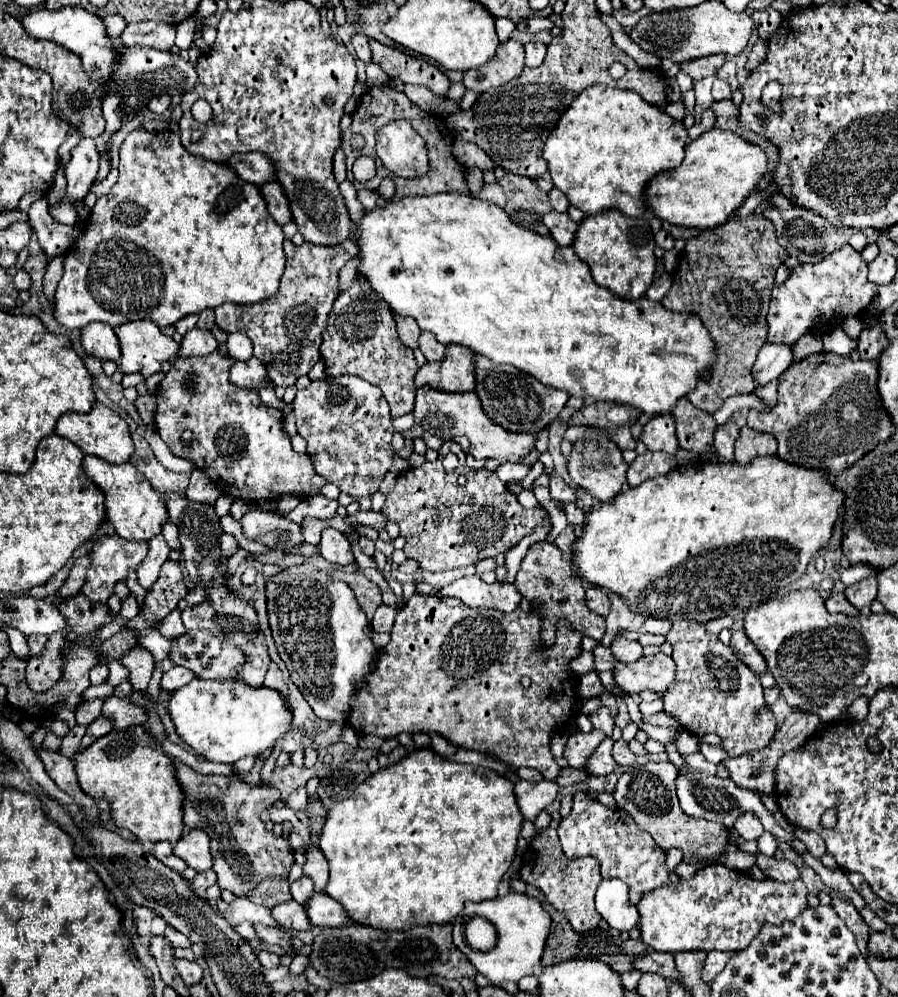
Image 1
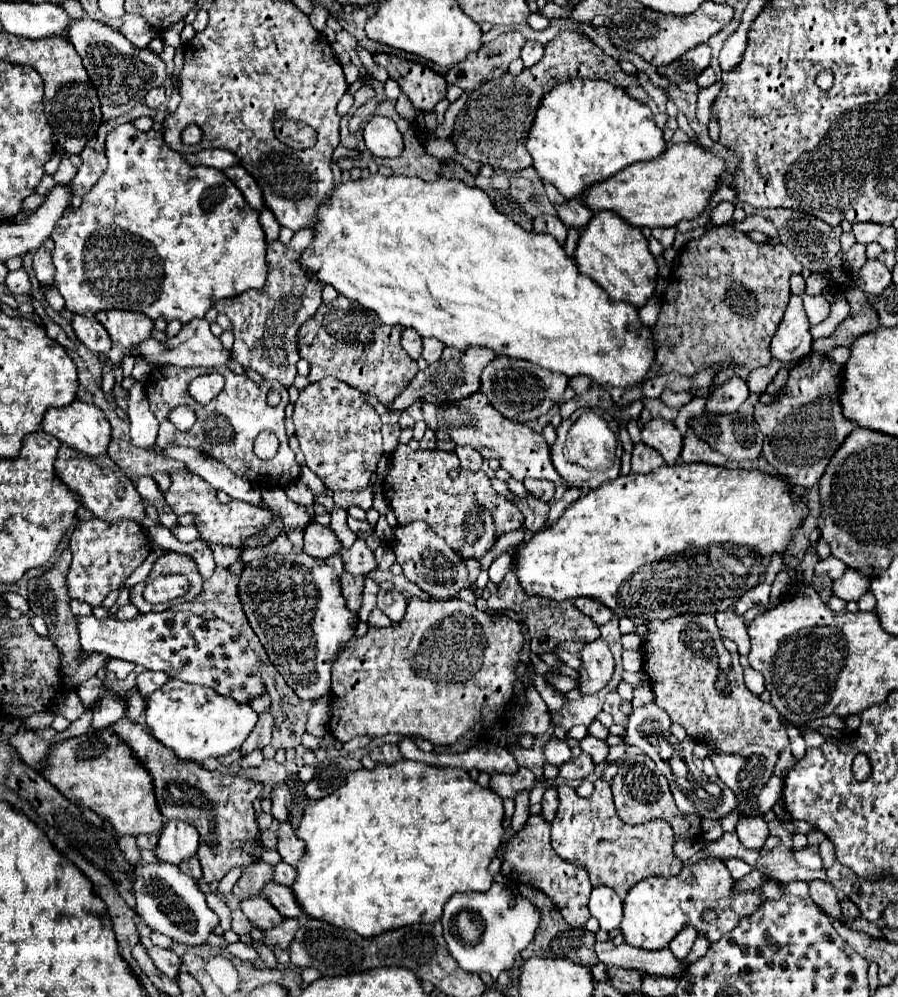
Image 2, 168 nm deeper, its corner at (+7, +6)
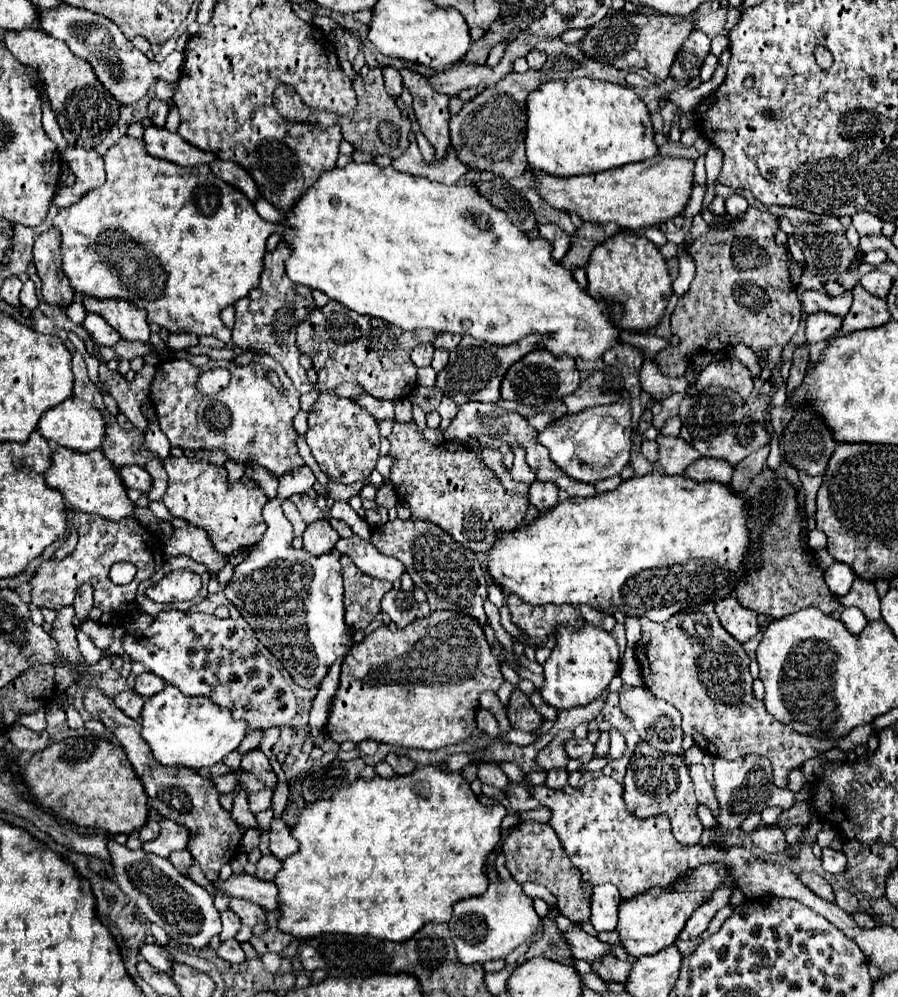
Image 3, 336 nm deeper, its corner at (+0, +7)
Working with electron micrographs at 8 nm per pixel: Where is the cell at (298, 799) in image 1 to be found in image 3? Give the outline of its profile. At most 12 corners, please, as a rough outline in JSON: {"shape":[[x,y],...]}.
{"shape":[[271,788],[247,796],[253,814],[271,808]]}

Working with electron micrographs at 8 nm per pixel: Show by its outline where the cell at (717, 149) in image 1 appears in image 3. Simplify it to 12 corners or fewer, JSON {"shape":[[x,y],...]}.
{"shape":[[657,154],[599,174],[533,172],[585,222],[639,230],[683,214],[691,160]]}

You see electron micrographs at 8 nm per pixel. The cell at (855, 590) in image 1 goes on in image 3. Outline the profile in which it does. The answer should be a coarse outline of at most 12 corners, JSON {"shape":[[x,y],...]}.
{"shape":[[845,562],[825,570],[829,590],[845,596],[855,574]]}

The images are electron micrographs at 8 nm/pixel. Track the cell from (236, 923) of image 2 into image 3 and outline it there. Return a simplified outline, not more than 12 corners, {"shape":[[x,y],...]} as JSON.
{"shape":[[231,910],[221,912],[221,940],[233,938],[241,920]]}

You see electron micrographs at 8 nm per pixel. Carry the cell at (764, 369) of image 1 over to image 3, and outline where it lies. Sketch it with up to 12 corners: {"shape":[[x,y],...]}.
{"shape":[[807,316],[807,344],[829,340],[841,330],[841,316]]}

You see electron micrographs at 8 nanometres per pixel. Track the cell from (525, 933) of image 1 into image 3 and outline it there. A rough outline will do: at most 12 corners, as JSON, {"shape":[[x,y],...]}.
{"shape":[[495,880],[453,906],[479,916],[479,942],[455,938],[463,964],[505,958],[541,918],[523,886]]}

